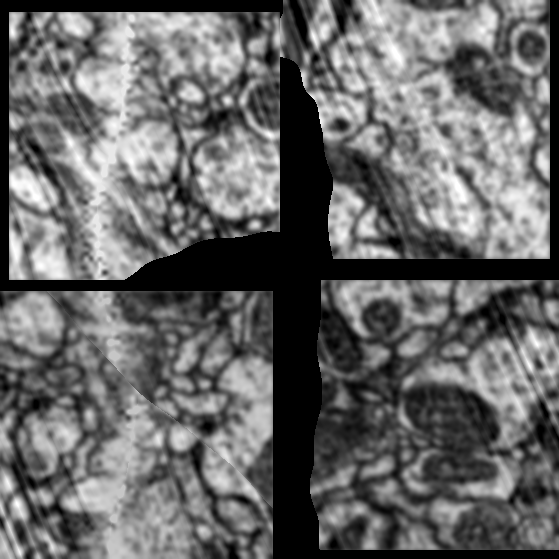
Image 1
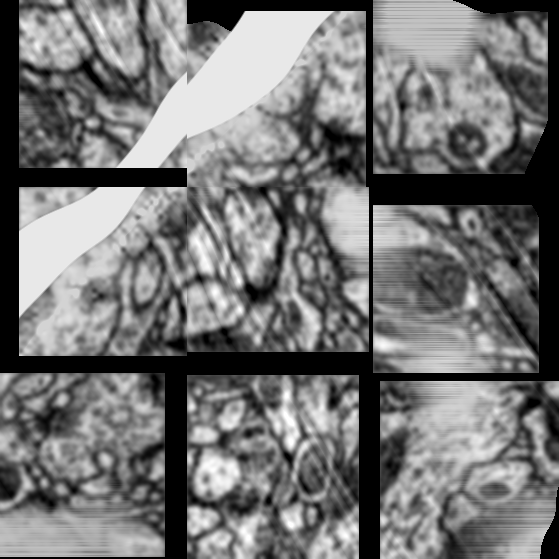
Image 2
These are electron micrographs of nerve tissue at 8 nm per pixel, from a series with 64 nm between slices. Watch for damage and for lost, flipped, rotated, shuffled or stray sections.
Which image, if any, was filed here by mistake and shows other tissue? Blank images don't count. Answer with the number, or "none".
none

